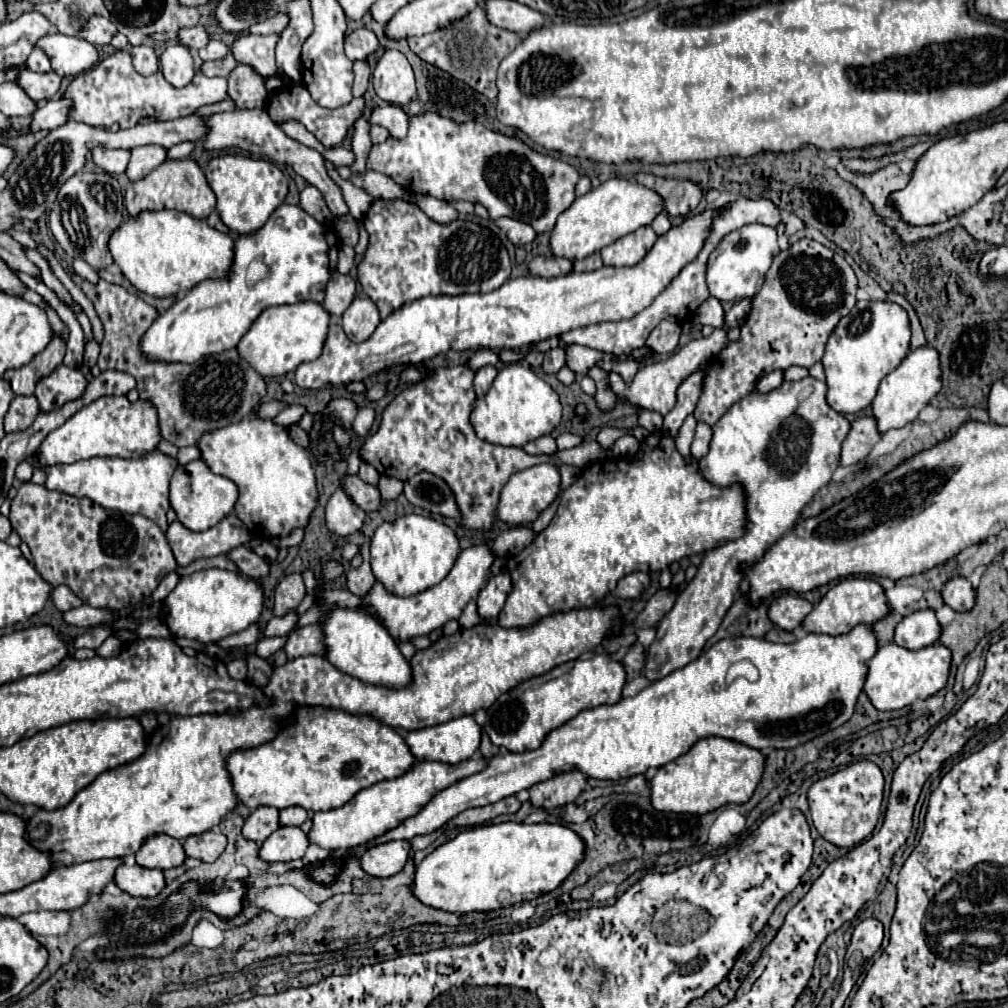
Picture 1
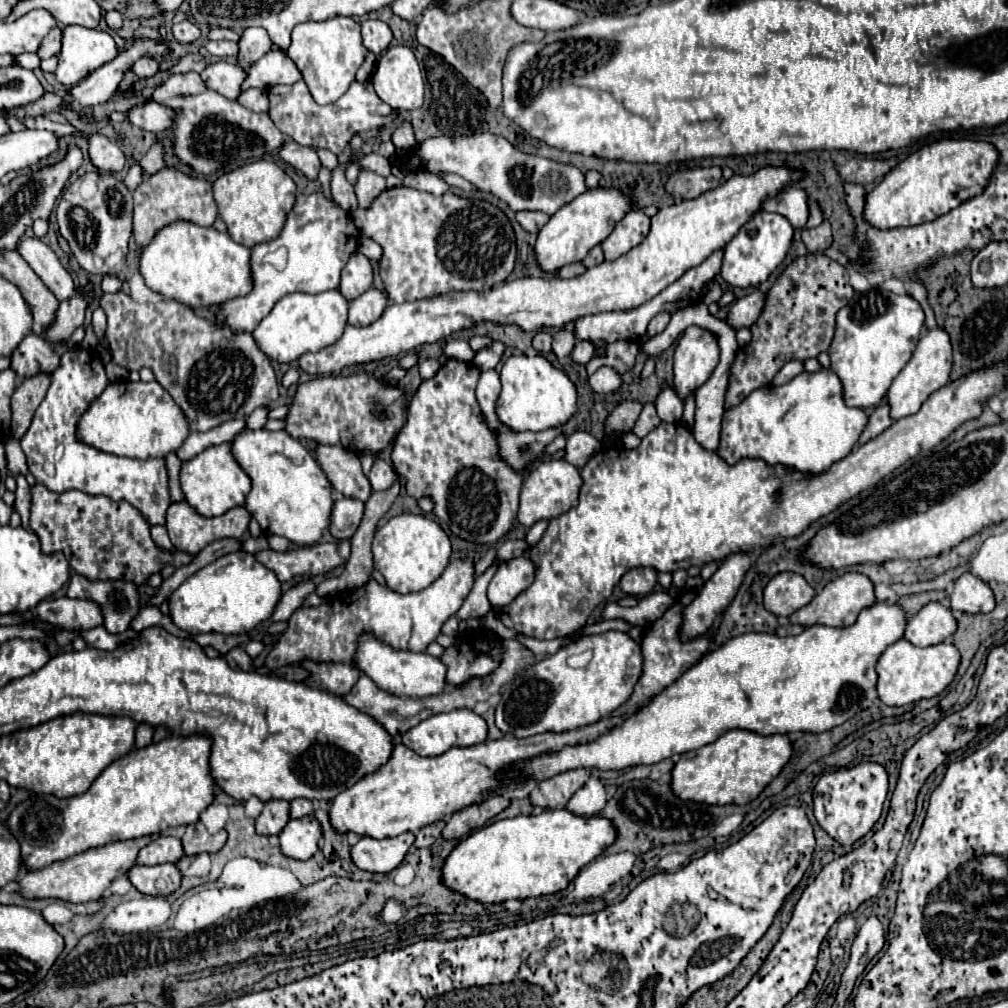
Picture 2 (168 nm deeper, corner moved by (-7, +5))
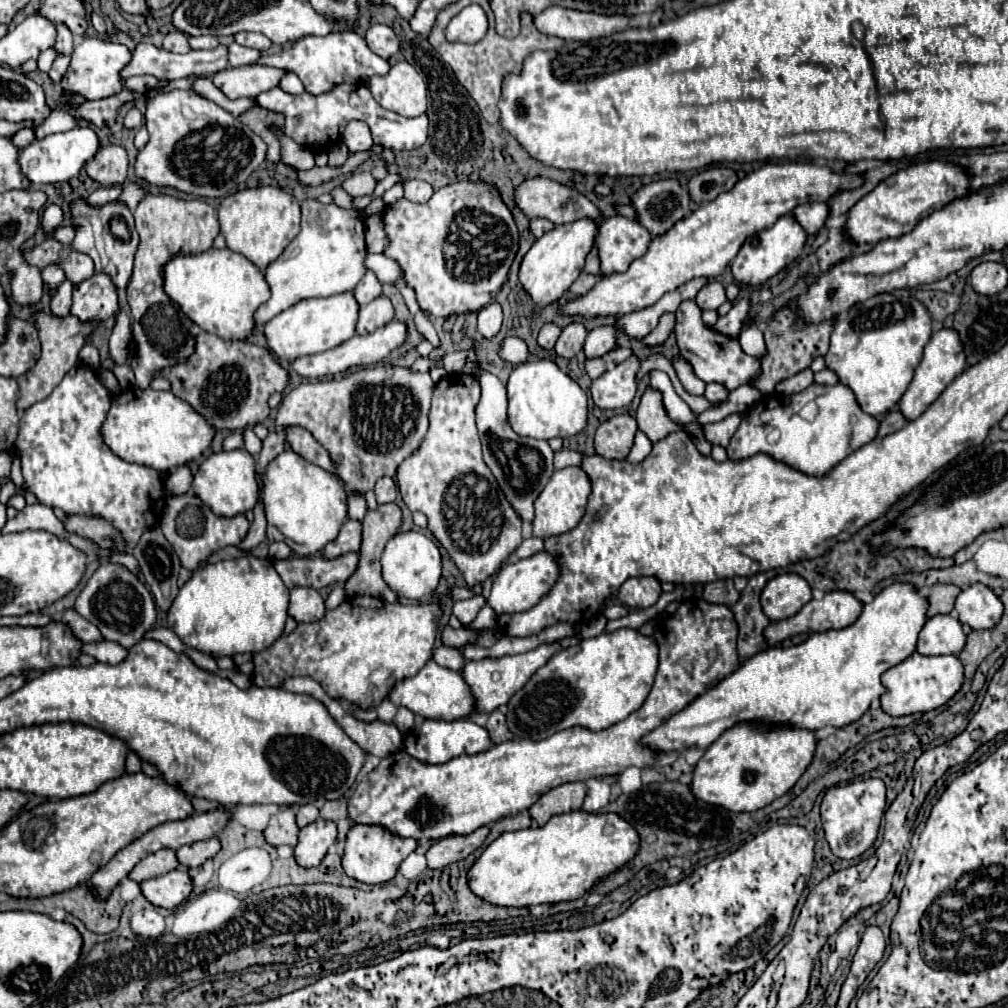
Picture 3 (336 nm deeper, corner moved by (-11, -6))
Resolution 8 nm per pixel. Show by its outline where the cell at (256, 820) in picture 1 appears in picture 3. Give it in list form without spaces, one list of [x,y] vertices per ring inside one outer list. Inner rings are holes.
[[[290,807],[278,811],[276,815],[272,815],[268,827],[264,829],[264,837],[270,845],[278,847],[278,845],[296,845],[298,843],[298,825],[296,825],[296,817],[294,811]]]

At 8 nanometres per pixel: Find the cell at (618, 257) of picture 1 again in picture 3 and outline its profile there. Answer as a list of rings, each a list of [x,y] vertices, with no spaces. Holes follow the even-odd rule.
[[[616,215],[602,221],[596,235],[600,273],[624,273],[634,259],[642,257],[648,251],[650,241],[652,235],[634,219]]]

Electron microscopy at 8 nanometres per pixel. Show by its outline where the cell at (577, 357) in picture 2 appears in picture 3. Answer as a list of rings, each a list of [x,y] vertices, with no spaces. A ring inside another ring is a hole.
[[[604,325],[604,327],[596,327],[588,333],[586,343],[584,343],[584,355],[588,359],[594,357],[602,357],[608,351],[612,351],[616,347],[616,339],[618,339],[618,329],[614,325]]]

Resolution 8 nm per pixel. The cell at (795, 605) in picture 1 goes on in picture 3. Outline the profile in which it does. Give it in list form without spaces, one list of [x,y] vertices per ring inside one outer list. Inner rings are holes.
[[[784,573],[772,577],[762,595],[762,611],[770,621],[782,621],[796,615],[812,599],[810,585],[796,573]]]

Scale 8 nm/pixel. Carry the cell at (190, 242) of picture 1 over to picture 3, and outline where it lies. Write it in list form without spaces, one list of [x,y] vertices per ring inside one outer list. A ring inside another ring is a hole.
[[[210,249],[202,255],[174,257],[166,263],[164,275],[164,289],[170,299],[176,301],[202,331],[230,341],[244,341],[252,337],[256,327],[254,313],[270,297],[264,273],[244,255],[230,249]]]

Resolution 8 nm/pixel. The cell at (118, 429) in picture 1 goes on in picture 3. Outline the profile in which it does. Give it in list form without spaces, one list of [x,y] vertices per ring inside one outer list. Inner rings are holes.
[[[148,387],[144,391],[122,391],[112,401],[102,435],[106,445],[118,457],[130,463],[154,467],[158,473],[166,473],[202,457],[210,447],[216,429],[204,419],[204,415],[196,413],[190,403],[178,399],[172,391],[154,391]]]

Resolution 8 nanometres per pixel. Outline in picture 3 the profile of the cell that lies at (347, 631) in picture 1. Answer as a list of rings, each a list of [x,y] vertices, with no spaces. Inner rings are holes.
[[[432,659],[410,679],[404,679],[394,685],[388,699],[396,705],[408,707],[414,715],[420,715],[424,719],[444,719],[444,721],[456,721],[466,719],[476,711],[476,699],[464,681],[464,677],[452,669],[436,665]]]

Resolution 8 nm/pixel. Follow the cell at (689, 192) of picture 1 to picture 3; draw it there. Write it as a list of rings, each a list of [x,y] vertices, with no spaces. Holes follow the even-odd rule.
[[[710,167],[706,171],[696,173],[688,181],[688,191],[694,203],[708,203],[716,199],[720,193],[730,191],[738,181],[738,175],[734,169],[728,167]]]

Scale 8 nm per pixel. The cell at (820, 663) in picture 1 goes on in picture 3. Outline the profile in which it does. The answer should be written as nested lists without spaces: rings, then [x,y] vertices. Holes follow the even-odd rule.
[[[894,581],[892,585],[876,593],[874,599],[862,607],[860,617],[852,625],[844,629],[812,633],[804,643],[796,647],[770,647],[754,655],[754,659],[746,659],[738,671],[720,681],[714,689],[700,695],[686,709],[672,715],[664,725],[656,727],[650,735],[646,735],[642,743],[662,753],[684,751],[690,747],[708,749],[724,731],[728,731],[738,721],[790,723],[794,727],[812,731],[822,729],[826,725],[844,727],[848,723],[854,723],[868,711],[872,699],[878,699],[886,691],[886,687],[880,683],[880,675],[890,667],[902,663],[916,651],[918,633],[926,623],[926,611],[928,601],[920,597],[914,585]]]

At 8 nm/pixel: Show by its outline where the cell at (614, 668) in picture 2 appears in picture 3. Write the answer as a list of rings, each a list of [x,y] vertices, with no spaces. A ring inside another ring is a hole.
[[[618,629],[614,633],[600,633],[590,639],[582,639],[578,645],[566,647],[550,657],[550,661],[540,667],[530,681],[508,701],[508,729],[520,739],[546,739],[558,731],[570,727],[588,727],[590,731],[602,731],[630,713],[634,713],[652,689],[654,675],[658,669],[658,645],[654,637],[642,635],[638,629]]]

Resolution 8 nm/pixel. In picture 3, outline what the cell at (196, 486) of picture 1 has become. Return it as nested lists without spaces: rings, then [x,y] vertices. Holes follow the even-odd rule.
[[[220,451],[210,455],[194,475],[192,481],[194,493],[216,513],[222,517],[234,517],[238,513],[246,513],[258,501],[258,481],[256,481],[256,461],[244,451]]]

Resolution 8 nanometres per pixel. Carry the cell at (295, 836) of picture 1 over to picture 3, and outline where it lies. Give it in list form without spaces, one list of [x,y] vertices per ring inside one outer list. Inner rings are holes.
[[[318,819],[304,829],[300,829],[298,845],[294,849],[294,855],[298,859],[298,865],[302,867],[318,867],[318,863],[324,859],[328,847],[336,841],[336,825],[326,819]]]

